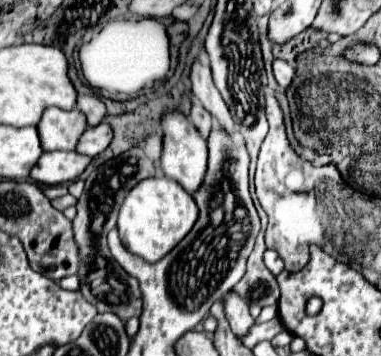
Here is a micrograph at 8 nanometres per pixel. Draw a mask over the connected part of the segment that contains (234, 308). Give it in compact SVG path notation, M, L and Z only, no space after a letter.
M236 292L224 294L222 306L224 306L224 314L232 326L232 332L236 336L242 336L254 324L254 318L248 312L248 302L242 296L238 296Z

